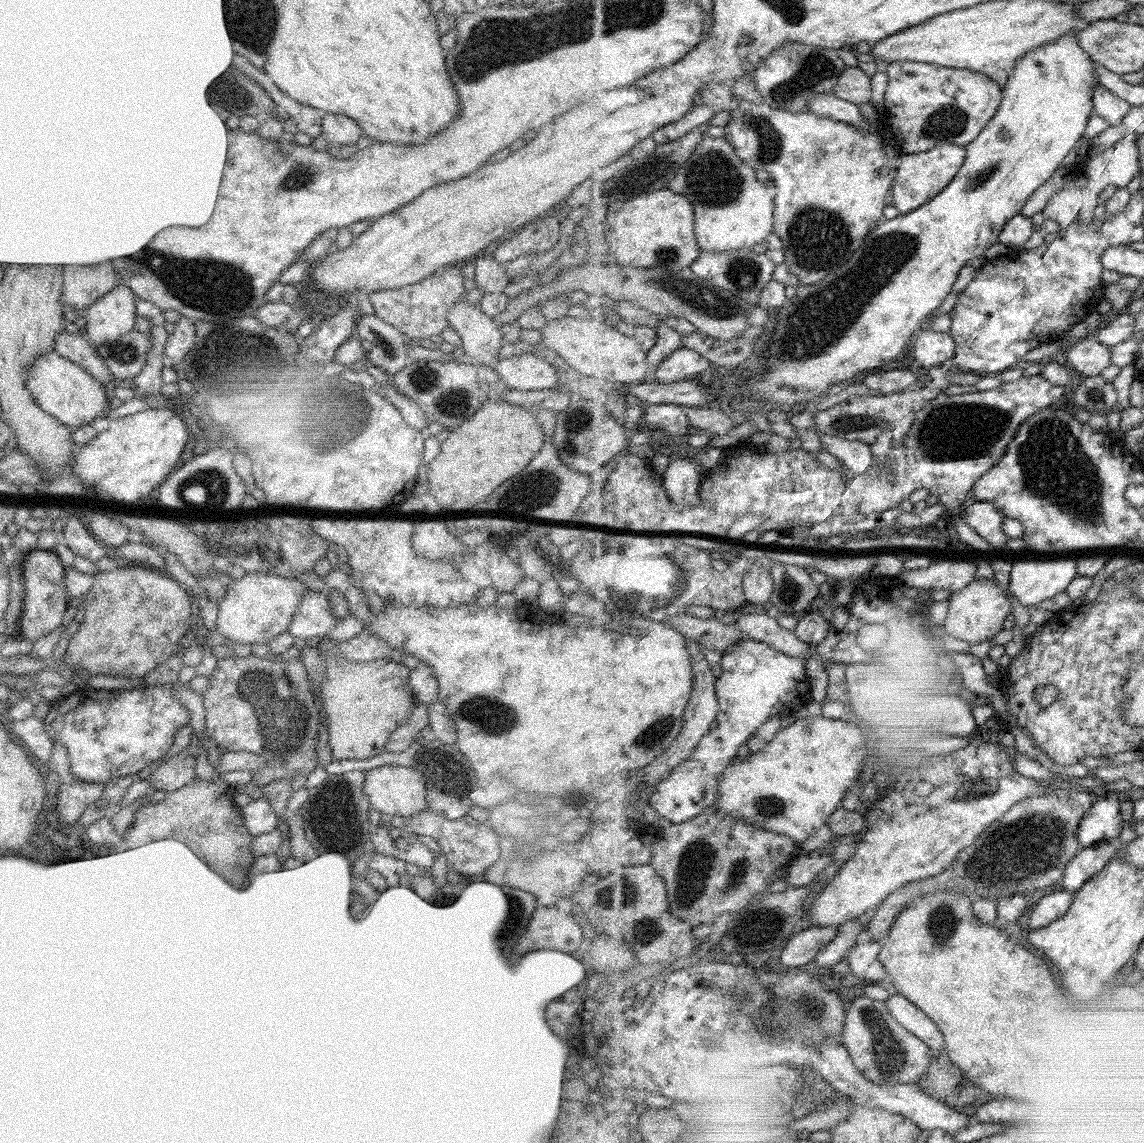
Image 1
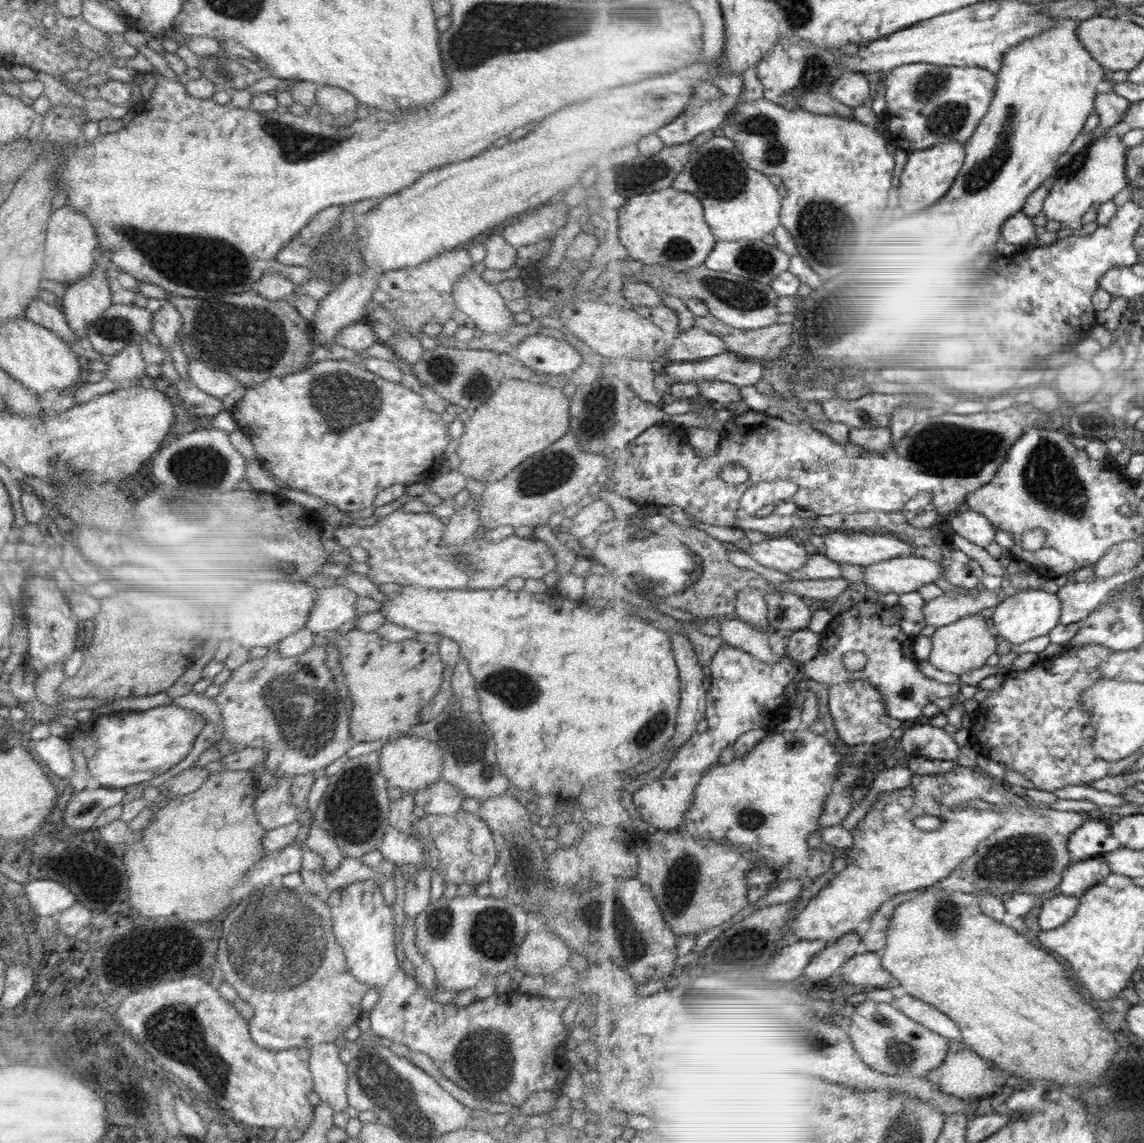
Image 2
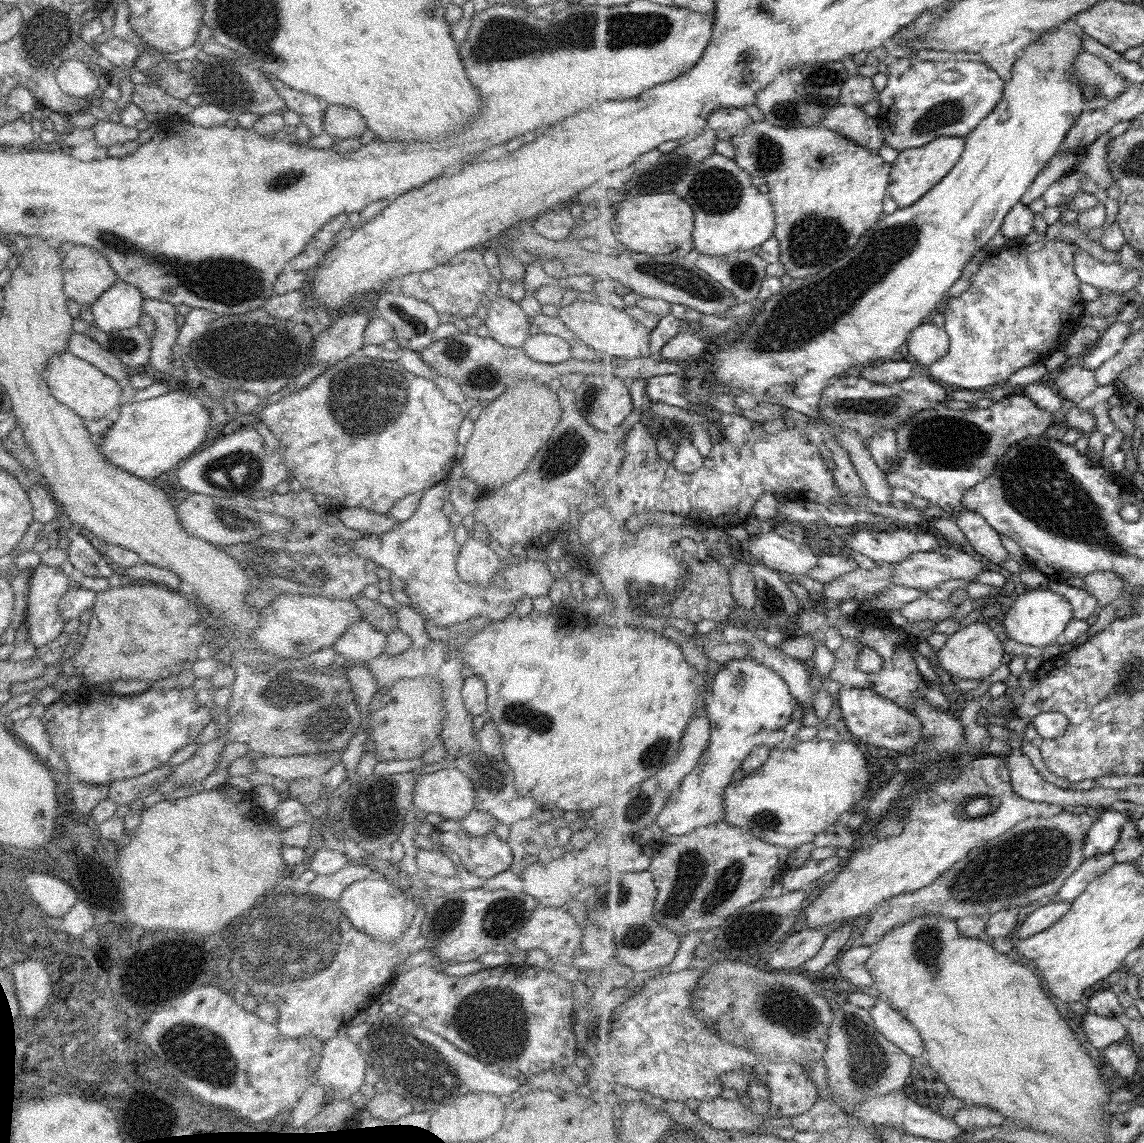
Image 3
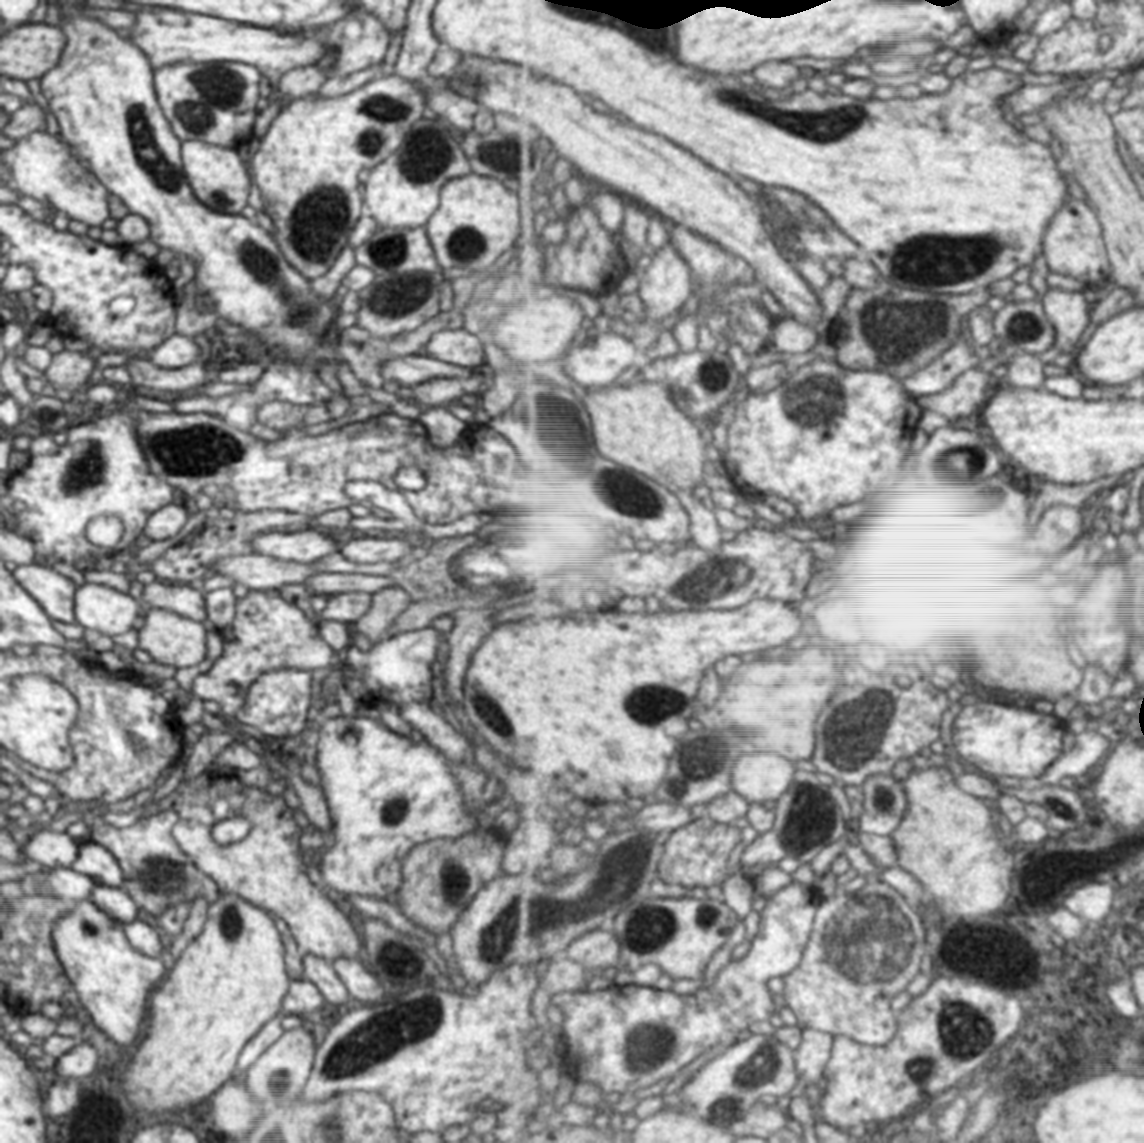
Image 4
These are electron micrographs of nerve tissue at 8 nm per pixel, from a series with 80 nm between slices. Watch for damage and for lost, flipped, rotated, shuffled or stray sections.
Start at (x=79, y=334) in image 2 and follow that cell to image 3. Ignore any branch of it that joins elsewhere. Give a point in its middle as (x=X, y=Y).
(x=119, y=309)

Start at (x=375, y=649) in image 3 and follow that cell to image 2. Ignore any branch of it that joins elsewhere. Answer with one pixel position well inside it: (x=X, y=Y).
(x=333, y=609)

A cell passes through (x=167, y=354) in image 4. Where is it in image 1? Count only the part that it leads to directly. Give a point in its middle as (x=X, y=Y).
(x=931, y=349)

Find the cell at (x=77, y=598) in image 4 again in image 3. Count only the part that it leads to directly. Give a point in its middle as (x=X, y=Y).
(x=1037, y=619)

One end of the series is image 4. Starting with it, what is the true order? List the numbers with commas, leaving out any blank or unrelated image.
4, 2, 1, 3

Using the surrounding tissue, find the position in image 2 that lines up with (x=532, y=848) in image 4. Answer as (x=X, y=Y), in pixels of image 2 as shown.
(x=606, y=851)

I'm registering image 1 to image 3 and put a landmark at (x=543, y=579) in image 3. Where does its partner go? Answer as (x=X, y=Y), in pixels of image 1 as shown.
(x=507, y=575)

